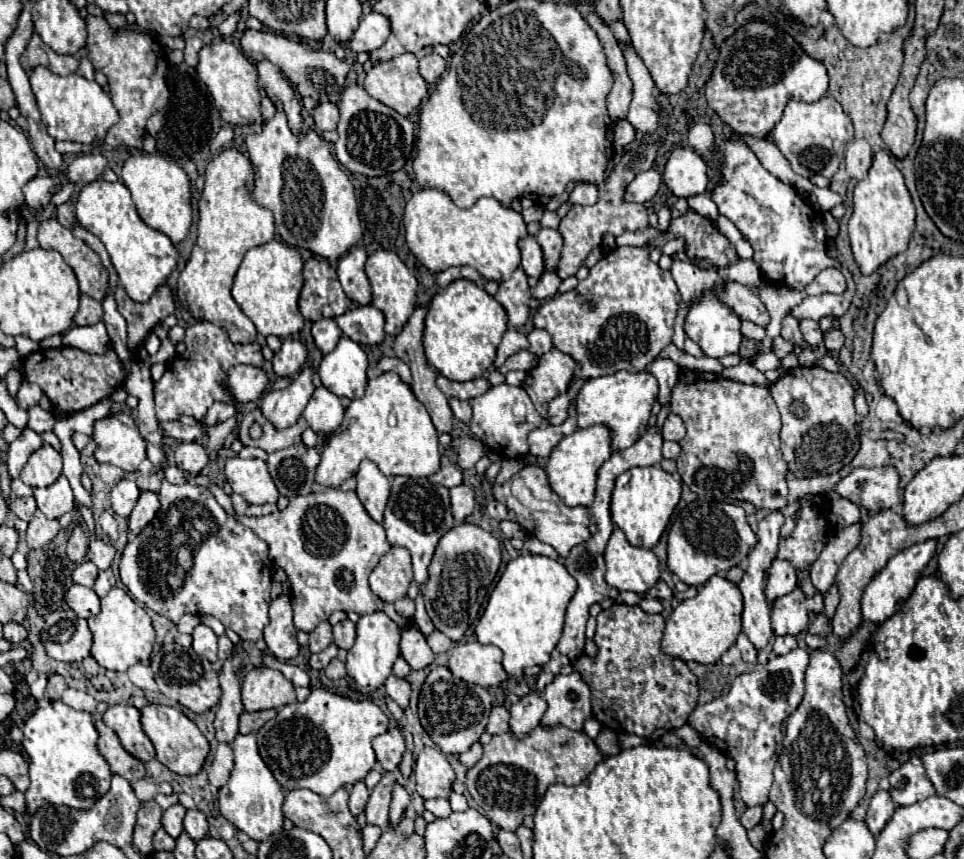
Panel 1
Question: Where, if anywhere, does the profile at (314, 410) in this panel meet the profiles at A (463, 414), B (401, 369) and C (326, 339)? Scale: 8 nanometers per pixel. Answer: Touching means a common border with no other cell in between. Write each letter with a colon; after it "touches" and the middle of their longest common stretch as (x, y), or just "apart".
A: apart
B: apart
C: apart

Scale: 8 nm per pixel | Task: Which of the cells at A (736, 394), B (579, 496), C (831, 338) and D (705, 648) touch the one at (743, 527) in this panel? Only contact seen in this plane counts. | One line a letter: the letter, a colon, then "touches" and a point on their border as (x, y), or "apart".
A: touches (717, 500)
B: apart
C: apart
D: touches (710, 578)

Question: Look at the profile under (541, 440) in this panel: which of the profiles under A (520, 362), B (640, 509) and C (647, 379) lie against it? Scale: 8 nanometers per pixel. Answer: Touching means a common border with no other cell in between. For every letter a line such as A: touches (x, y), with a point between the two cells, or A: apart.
A: apart
B: apart
C: touches (576, 414)

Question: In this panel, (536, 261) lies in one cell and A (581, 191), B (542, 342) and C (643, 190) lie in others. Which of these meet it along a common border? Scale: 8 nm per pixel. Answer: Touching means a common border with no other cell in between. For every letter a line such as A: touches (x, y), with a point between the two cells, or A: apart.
A: apart
B: apart
C: apart

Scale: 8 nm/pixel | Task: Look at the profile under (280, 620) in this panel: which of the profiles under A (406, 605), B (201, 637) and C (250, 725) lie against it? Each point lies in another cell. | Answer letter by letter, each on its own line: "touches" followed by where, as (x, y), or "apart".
A: apart
B: apart
C: apart

